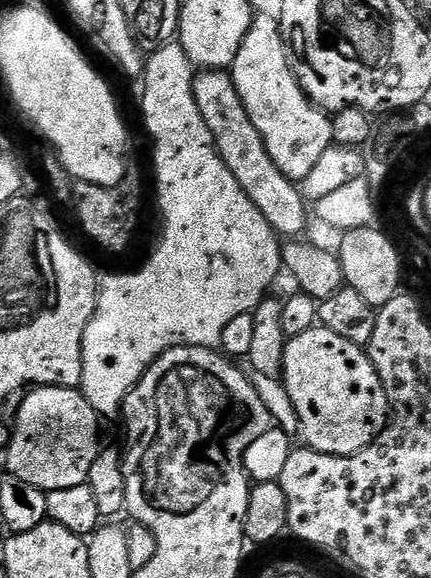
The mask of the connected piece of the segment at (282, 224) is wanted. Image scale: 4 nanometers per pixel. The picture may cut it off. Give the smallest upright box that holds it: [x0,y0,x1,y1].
[195,69,309,236]

